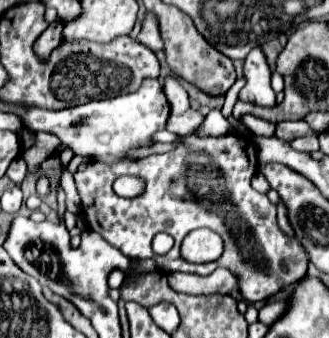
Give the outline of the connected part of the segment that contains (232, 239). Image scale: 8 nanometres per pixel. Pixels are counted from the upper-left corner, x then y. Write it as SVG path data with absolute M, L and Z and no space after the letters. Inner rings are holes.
M194 107L182 115L170 115L166 129L176 135L176 141L186 141L176 145L170 153L152 155L140 161L116 161L114 165L94 161L82 171L76 171L74 183L80 201L92 201L90 209L84 209L90 221L90 231L100 233L132 261L154 259L156 269L164 275L182 271L206 277L220 265L232 271L238 279L244 279L244 297L248 301L270 299L306 275L308 255L294 237L286 235L278 227L276 207L268 201L268 197L250 187L250 179L256 173L254 143L238 133L196 137L194 129L198 129L202 121L204 115ZM120 175L138 175L146 179L146 191L136 199L118 197L112 183ZM220 191L230 191L230 195L224 197L226 205L222 213ZM198 227L208 227L224 239L224 255L218 261L192 265L180 257L182 239ZM162 231L174 237L174 247L166 255L156 255L152 251L152 239Z

